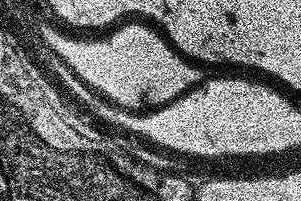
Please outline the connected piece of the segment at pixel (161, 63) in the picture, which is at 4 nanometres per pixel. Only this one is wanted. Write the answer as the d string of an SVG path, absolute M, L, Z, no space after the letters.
M149 16L147 28L133 26L121 30L115 24L109 24L105 40L73 40L73 44L69 46L71 54L61 56L61 60L69 64L69 68L86 86L108 102L114 102L116 106L123 106L126 110L143 112L143 102L163 102L163 98L177 97L175 78L193 80L195 72L195 80L201 80L201 72L185 64L169 50L169 36L157 30L159 19L160 17Z

